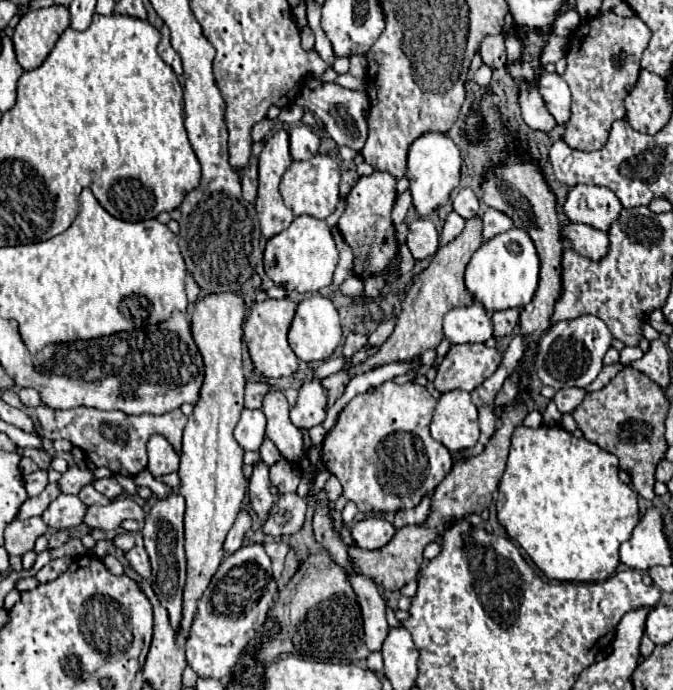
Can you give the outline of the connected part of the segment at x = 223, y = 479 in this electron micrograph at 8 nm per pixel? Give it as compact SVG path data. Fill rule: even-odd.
M237 292L207 294L195 302L191 332L195 344L205 362L205 382L201 398L195 404L193 414L183 432L181 450L181 488L179 494L185 498L185 553L187 559L185 592L183 592L183 620L181 634L189 634L199 594L209 586L211 576L219 568L225 552L223 542L233 526L241 502L247 492L247 480L243 478L243 448L235 442L233 430L243 410L243 388L245 376L241 366L243 354L243 318L245 300Z

